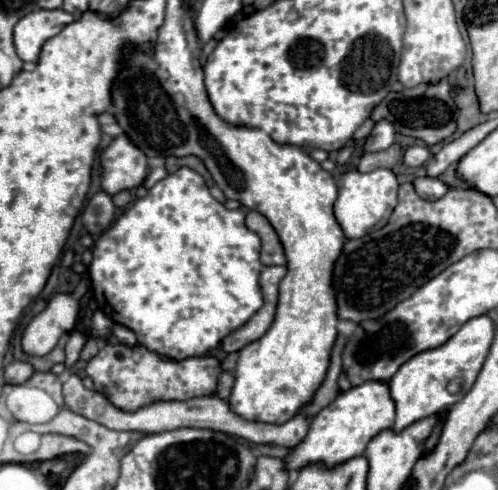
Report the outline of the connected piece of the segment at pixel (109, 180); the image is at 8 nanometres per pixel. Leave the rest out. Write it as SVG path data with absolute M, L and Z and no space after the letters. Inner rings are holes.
M128 134L114 138L112 144L100 154L100 162L104 168L102 188L108 194L138 188L148 174L148 158Z

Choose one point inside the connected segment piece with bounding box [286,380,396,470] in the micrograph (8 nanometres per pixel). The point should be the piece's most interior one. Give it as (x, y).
(343, 429)

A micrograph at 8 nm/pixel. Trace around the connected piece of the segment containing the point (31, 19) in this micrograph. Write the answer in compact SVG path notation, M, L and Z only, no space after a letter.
M34 10L20 18L13 31L14 46L24 62L36 62L42 44L56 36L74 16L64 10Z

